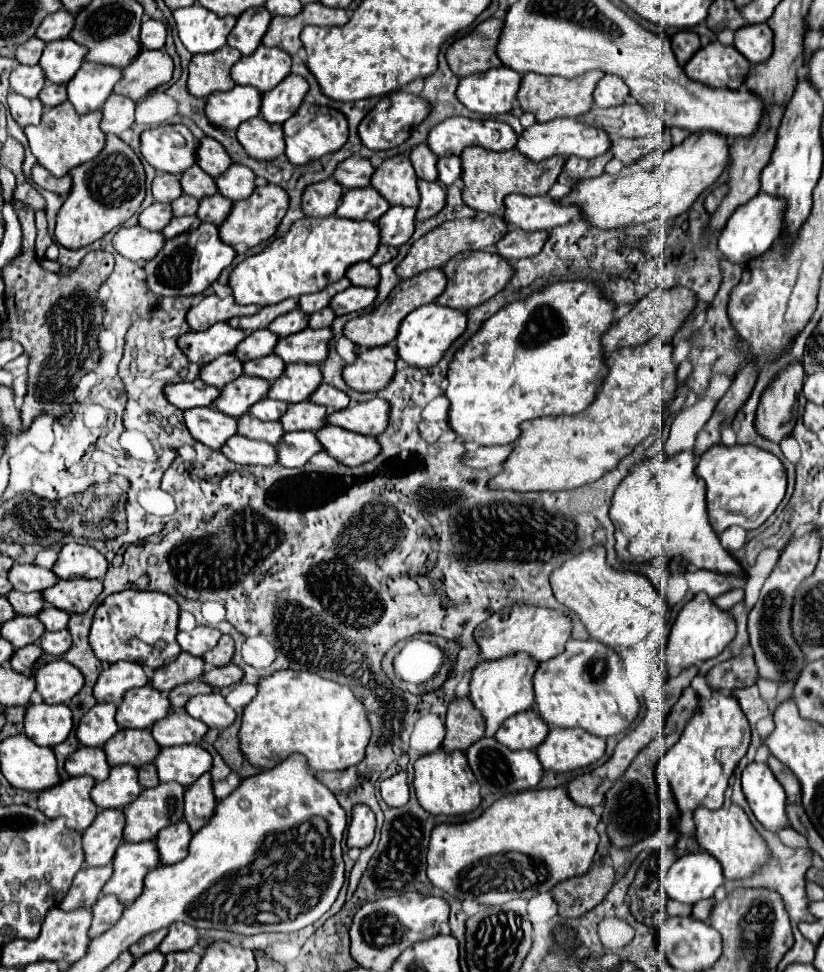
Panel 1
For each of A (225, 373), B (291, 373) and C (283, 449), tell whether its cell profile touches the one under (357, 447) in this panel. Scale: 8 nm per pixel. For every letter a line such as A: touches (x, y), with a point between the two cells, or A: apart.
A: apart
B: apart
C: touches (318, 440)

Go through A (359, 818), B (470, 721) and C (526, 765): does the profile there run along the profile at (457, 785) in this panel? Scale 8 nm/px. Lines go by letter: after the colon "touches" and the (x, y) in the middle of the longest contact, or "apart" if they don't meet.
A: apart
B: touches (452, 751)
C: touches (472, 771)

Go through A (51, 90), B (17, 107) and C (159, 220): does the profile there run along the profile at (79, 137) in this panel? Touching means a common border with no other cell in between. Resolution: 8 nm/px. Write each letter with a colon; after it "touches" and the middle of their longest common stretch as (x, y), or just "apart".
A: touches (56, 104)
B: touches (39, 121)
C: apart

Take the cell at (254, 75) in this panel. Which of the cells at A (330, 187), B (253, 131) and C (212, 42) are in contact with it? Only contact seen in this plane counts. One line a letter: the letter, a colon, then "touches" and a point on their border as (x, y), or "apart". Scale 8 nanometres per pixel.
A: apart
B: apart
C: apart

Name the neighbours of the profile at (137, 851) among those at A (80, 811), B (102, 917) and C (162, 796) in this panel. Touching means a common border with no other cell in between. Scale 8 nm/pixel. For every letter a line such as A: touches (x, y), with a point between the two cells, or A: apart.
A: apart
B: touches (115, 896)
C: touches (139, 841)

